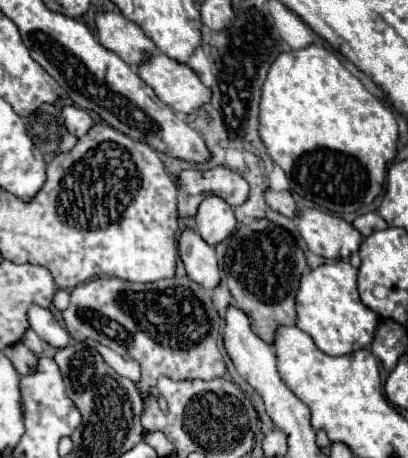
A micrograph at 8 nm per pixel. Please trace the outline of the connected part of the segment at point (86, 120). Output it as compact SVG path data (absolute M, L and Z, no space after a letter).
M67 105L63 107L63 119L65 119L65 127L69 129L69 133L73 133L75 137L83 137L87 135L87 131L93 127L93 119L89 117L89 113L81 107L75 105Z

